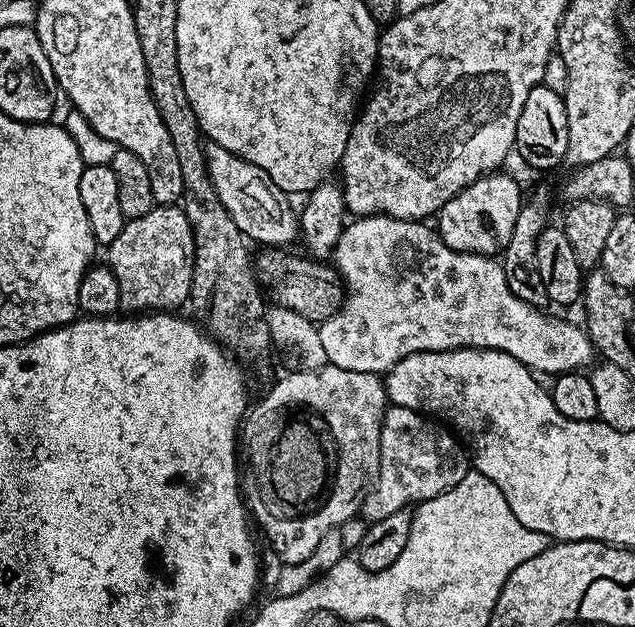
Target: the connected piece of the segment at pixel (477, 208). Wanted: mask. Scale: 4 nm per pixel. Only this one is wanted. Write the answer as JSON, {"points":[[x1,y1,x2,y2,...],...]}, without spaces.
{"points":[[492,172,479,178,443,205,437,215,437,229,441,240,445,240,449,248,457,252,495,256,509,244,509,236,513,236,513,224,517,224,519,209,523,207,525,198,519,195,518,184,503,173]]}

